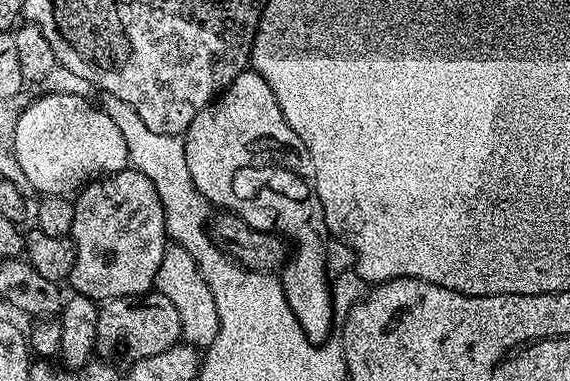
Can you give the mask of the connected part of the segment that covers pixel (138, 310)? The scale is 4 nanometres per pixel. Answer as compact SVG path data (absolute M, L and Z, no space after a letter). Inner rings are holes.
M144 294L138 298L106 301L99 309L95 343L104 357L120 356L126 362L134 362L169 350L180 343L182 334L181 314L177 314L177 306L164 296Z

